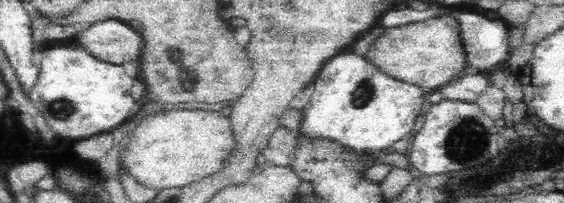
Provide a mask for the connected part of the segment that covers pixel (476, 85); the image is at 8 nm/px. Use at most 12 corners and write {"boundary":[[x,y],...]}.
{"boundary":[[490,72],[460,74],[442,84],[445,100],[476,102]]}

